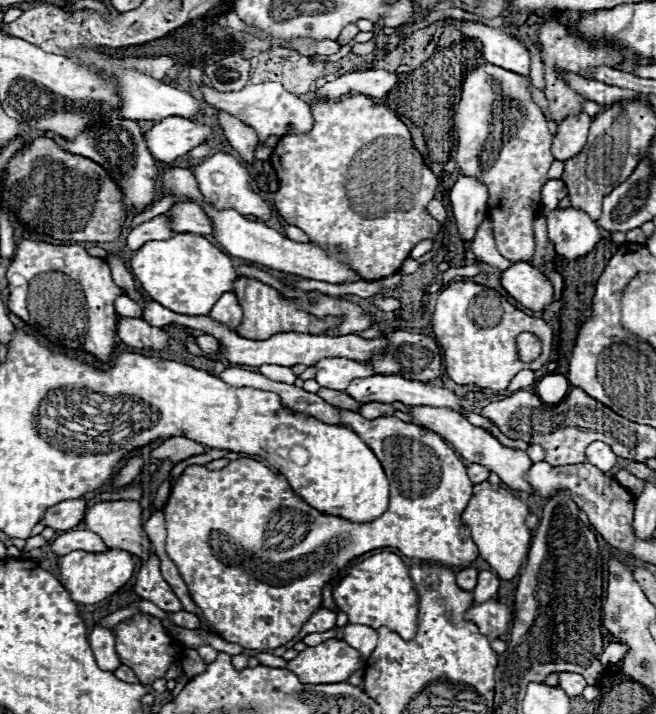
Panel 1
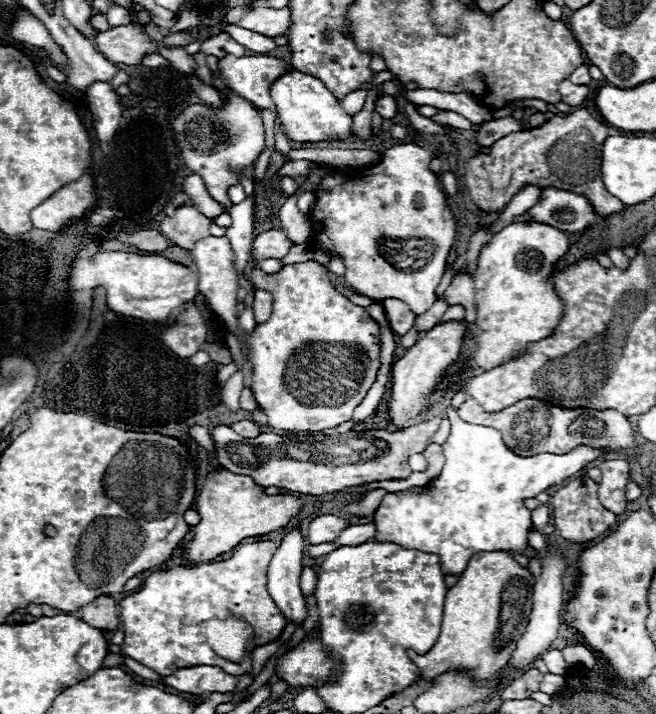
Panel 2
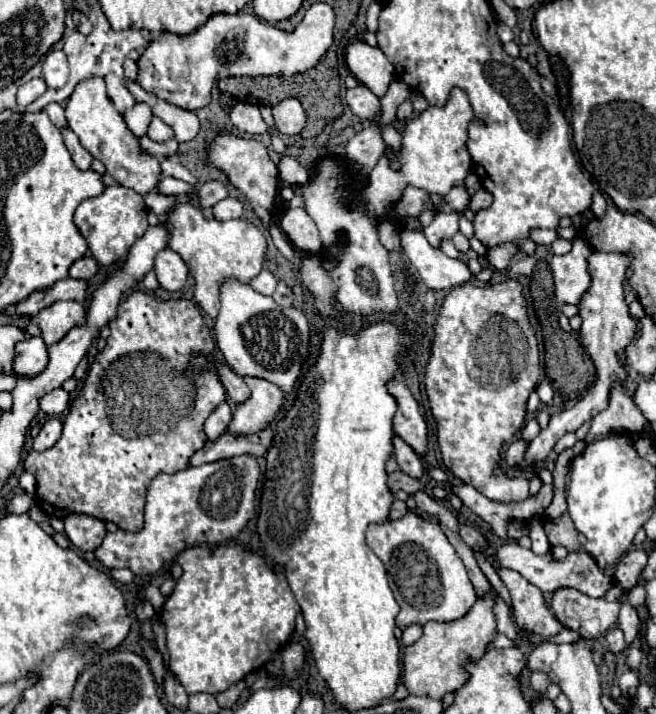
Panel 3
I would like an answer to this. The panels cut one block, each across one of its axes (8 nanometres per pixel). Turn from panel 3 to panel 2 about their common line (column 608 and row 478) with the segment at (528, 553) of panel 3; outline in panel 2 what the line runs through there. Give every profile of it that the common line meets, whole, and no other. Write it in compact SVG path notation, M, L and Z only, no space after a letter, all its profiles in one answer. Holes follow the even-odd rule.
M584 474L576 476L570 484L566 484L564 488L560 488L552 496L550 508L552 508L552 522L554 522L556 530L560 532L560 536L566 538L566 540L572 540L576 544L584 544L584 542L606 538L610 534L612 526L618 522L618 516L612 514L612 512L608 512L600 504L600 500L598 500L598 484L592 482Z

